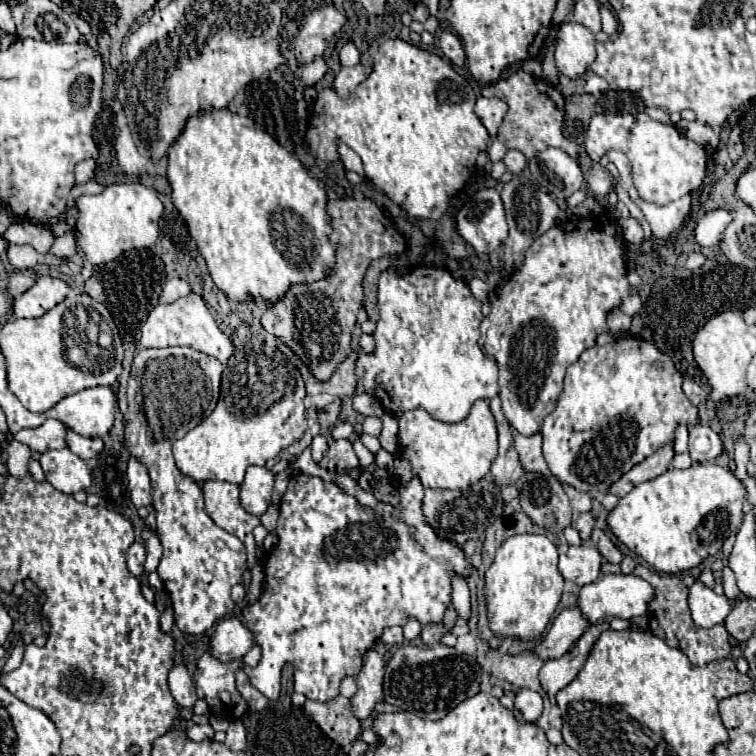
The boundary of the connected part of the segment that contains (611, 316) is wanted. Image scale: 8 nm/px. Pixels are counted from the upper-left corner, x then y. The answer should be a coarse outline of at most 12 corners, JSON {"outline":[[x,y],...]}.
{"outline":[[620,309],[608,313],[610,333],[624,333],[630,329],[630,317]]}

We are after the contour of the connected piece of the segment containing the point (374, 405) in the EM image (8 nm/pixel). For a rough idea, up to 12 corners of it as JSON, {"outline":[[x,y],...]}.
{"outline":[[368,393],[354,397],[354,409],[362,415],[382,417],[384,409]]}

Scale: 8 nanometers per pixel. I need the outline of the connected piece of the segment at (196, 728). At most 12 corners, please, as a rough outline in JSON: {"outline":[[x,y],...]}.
{"outline":[[192,725],[186,735],[194,741],[212,739],[210,725]]}

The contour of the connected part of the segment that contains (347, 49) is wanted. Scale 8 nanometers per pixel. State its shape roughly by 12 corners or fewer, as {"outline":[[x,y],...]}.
{"outline":[[346,43],[340,49],[340,63],[360,63],[360,53],[354,43]]}

